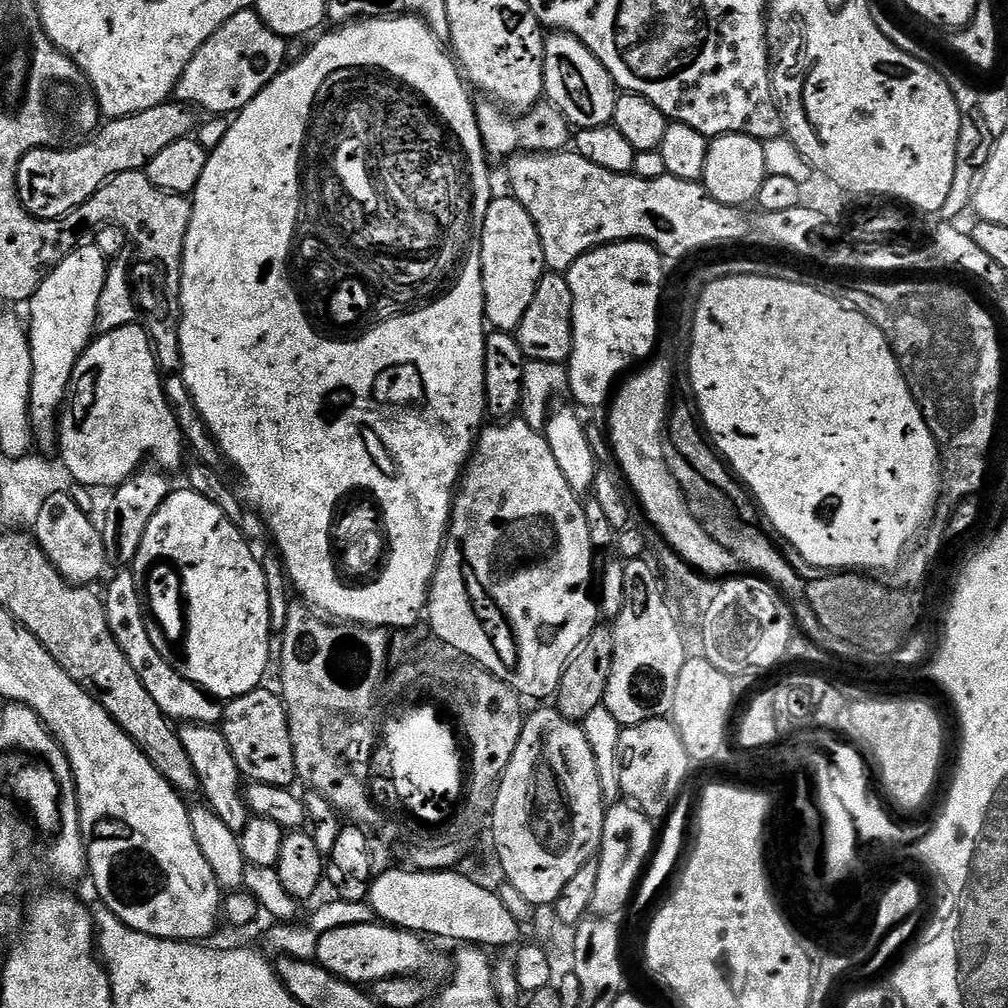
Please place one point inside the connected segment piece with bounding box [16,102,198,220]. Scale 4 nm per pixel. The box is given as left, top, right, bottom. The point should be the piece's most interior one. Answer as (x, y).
(52, 182)

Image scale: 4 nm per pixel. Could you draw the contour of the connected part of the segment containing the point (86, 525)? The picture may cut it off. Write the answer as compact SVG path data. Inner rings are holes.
M67 492L52 494L46 498L34 527L34 539L40 543L40 549L46 558L58 570L63 580L72 586L92 586L106 569L106 550L103 531L92 521L93 517L84 512L70 498Z

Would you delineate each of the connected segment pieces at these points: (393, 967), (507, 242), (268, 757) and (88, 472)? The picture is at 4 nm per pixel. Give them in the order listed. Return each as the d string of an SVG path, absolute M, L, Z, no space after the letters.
M383 922L338 926L318 936L314 960L340 980L371 986L377 980L388 980L392 976L416 976L430 971L436 964L436 956L427 943L431 944L415 932L406 932Z
M497 195L486 210L486 222L482 222L482 290L484 291L484 319L497 332L515 333L522 322L534 290L546 271L542 242L526 206L522 206L511 195Z
M261 686L250 694L235 696L227 701L224 704L222 731L230 746L230 754L234 754L234 762L238 762L241 777L275 788L292 788L297 778L294 750L290 746L288 710L283 699L273 689L272 692L268 686Z
M139 323L122 326L122 330L97 335L76 363L72 382L68 385L66 403L58 421L58 454L73 481L93 490L115 490L141 467L147 456L153 456L164 470L183 465L186 441L180 433L175 411L164 393L162 372L154 345Z

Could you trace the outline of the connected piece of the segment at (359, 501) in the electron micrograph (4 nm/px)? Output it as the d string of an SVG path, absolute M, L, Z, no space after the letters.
M376 488L357 491L354 498L337 502L330 517L330 551L328 564L332 564L332 581L348 592L368 592L384 580L384 572L392 565L392 528L388 528L388 512L384 512L384 500L376 496Z

